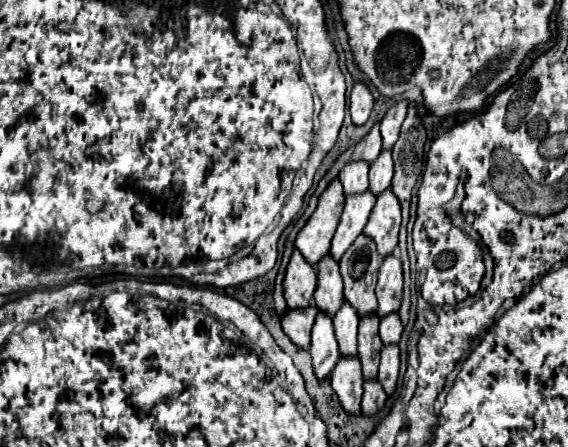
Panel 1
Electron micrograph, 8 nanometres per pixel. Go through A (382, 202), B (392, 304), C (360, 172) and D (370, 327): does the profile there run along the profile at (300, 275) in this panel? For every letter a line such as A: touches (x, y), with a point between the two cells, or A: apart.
A: apart
B: apart
C: apart
D: apart

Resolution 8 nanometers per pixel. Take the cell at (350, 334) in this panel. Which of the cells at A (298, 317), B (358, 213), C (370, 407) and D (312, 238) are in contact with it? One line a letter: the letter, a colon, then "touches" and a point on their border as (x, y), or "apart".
A: apart
B: apart
C: apart
D: apart

